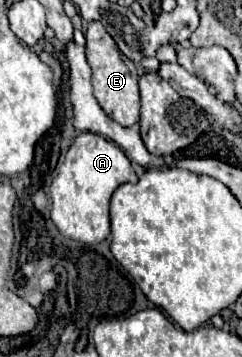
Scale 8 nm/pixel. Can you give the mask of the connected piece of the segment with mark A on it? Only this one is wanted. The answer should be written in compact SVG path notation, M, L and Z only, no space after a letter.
M81 133L69 147L59 175L51 183L51 219L61 235L81 243L101 243L109 237L109 199L113 191L127 183L137 181L137 175L127 155L113 143L95 133Z

